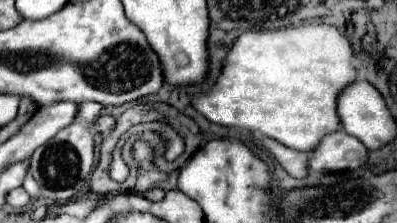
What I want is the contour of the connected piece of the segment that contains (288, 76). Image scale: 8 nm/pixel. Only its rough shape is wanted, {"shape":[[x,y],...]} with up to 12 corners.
{"shape":[[329,24],[243,32],[191,106],[311,152],[355,80]]}

